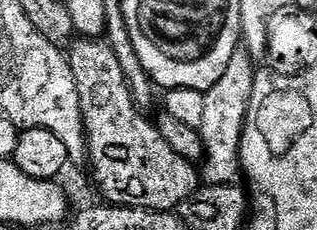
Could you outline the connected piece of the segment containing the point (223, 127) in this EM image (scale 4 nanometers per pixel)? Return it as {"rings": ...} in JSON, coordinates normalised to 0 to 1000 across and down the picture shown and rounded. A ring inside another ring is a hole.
{"rings":[[[754,213],[729,248],[713,309],[691,361],[644,400],[640,535],[625,574],[634,587],[647,648],[647,696],[634,717],[634,770],[644,800],[738,804],[767,761],[760,730],[763,570],[773,552],[776,483],[785,478],[792,413],[801,387],[808,291],[792,274],[795,243]]]}

